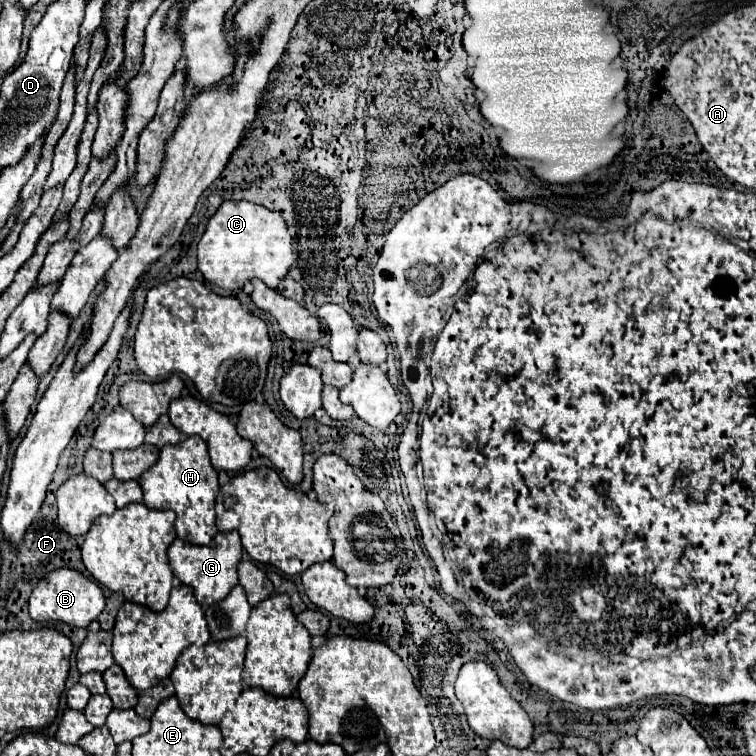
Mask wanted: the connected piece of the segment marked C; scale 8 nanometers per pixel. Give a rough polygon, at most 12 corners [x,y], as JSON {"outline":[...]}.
{"outline":[[225,201],[197,245],[229,291],[277,289],[295,263],[279,213]]}

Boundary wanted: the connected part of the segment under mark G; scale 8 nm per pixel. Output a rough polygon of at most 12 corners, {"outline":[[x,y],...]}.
{"outline":[[237,531],[211,545],[175,539],[173,575],[209,607],[237,585]]}

